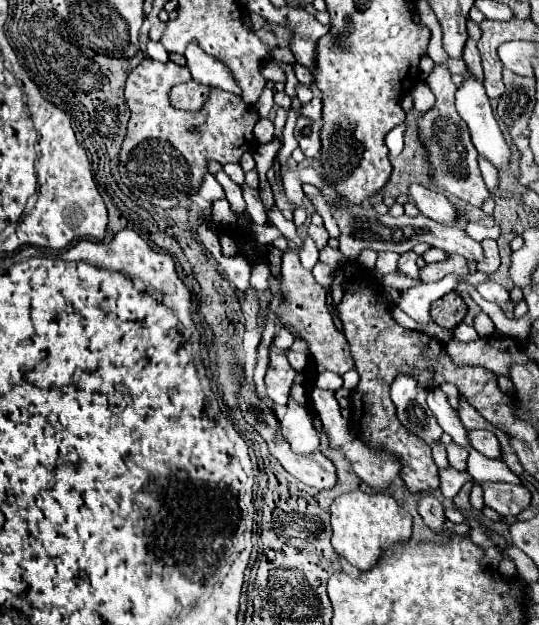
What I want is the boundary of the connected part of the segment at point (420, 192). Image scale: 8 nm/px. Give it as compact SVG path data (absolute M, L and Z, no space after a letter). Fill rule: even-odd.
M413 183L409 187L409 195L415 199L415 205L419 207L419 211L443 225L453 225L457 219L457 209L453 207L453 203L441 193L441 191L433 191L427 189L423 185Z

